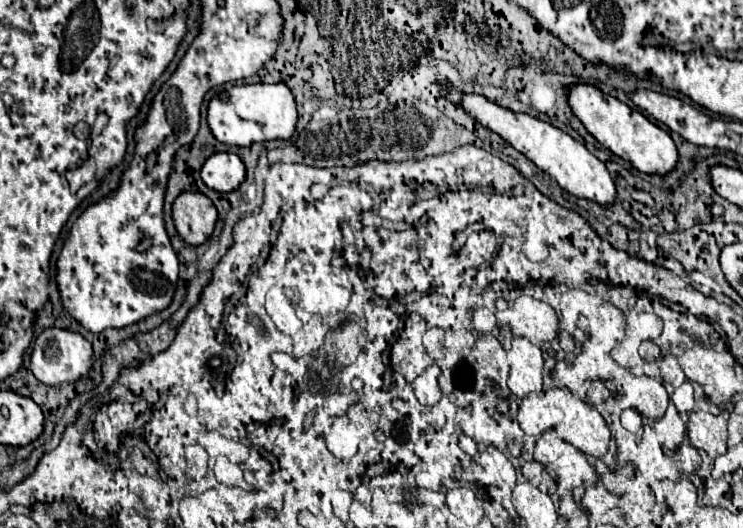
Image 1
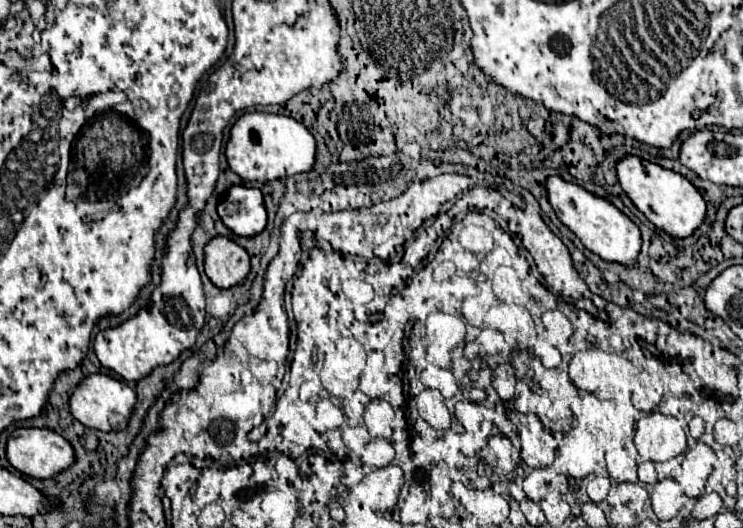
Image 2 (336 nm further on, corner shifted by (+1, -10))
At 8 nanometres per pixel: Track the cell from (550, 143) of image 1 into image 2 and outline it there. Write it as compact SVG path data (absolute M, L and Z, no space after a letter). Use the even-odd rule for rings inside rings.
M558 176L548 178L546 188L548 188L548 200L550 200L558 220L564 226L568 226L570 232L574 232L590 252L598 254L604 262L616 262L626 268L636 266L638 254L642 250L642 238L640 238L638 226L628 216L624 216L608 200L596 198L594 194L586 192L584 188L564 182Z

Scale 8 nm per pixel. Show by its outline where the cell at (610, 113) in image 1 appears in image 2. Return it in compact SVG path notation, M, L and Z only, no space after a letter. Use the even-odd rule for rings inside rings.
M626 156L624 160L620 160L616 168L618 168L622 190L658 230L666 232L674 240L682 240L692 236L702 226L706 218L706 202L684 176L634 156Z

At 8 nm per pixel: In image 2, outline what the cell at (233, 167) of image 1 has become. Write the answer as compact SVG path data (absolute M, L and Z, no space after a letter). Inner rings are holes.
M232 186L228 190L228 200L238 204L238 216L224 216L224 206L218 206L218 214L222 222L236 234L236 236L258 236L266 228L266 208L258 188L246 186Z

